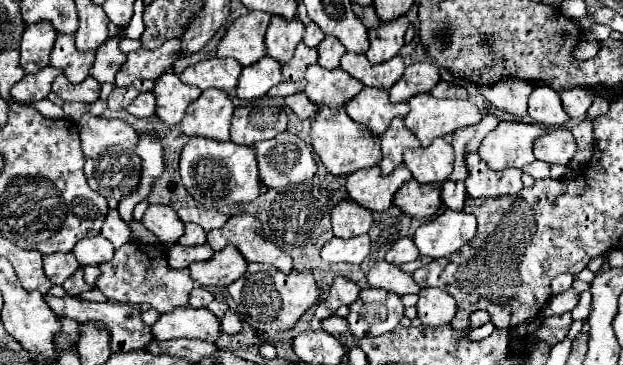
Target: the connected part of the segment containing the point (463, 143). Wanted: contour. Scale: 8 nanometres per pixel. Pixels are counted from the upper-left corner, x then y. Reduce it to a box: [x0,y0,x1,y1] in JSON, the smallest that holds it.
[449,116,499,182]

